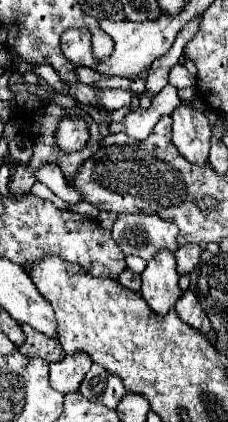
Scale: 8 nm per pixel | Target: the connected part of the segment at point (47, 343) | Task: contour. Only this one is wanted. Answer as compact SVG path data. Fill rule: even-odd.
M21 324L21 330L25 334L25 342L19 346L21 354L41 356L47 362L57 362L57 360L65 358L65 352L55 338L49 338L43 332L37 332L35 328L29 328L27 324Z

